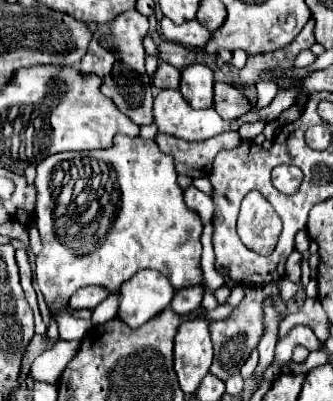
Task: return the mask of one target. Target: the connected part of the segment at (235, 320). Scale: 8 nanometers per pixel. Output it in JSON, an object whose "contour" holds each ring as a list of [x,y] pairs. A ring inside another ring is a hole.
{"contour":[[[269,283],[269,285],[245,285],[245,299],[241,301],[241,305],[233,311],[233,315],[229,319],[223,321],[213,321],[211,327],[211,339],[213,339],[213,347],[215,347],[215,359],[211,365],[211,373],[215,377],[219,377],[221,381],[227,381],[231,375],[239,375],[239,369],[243,367],[245,359],[249,357],[251,349],[257,347],[261,335],[263,335],[263,299],[273,295],[275,307],[281,313],[281,317],[285,317],[285,303],[279,299],[279,287],[277,283]]]}

